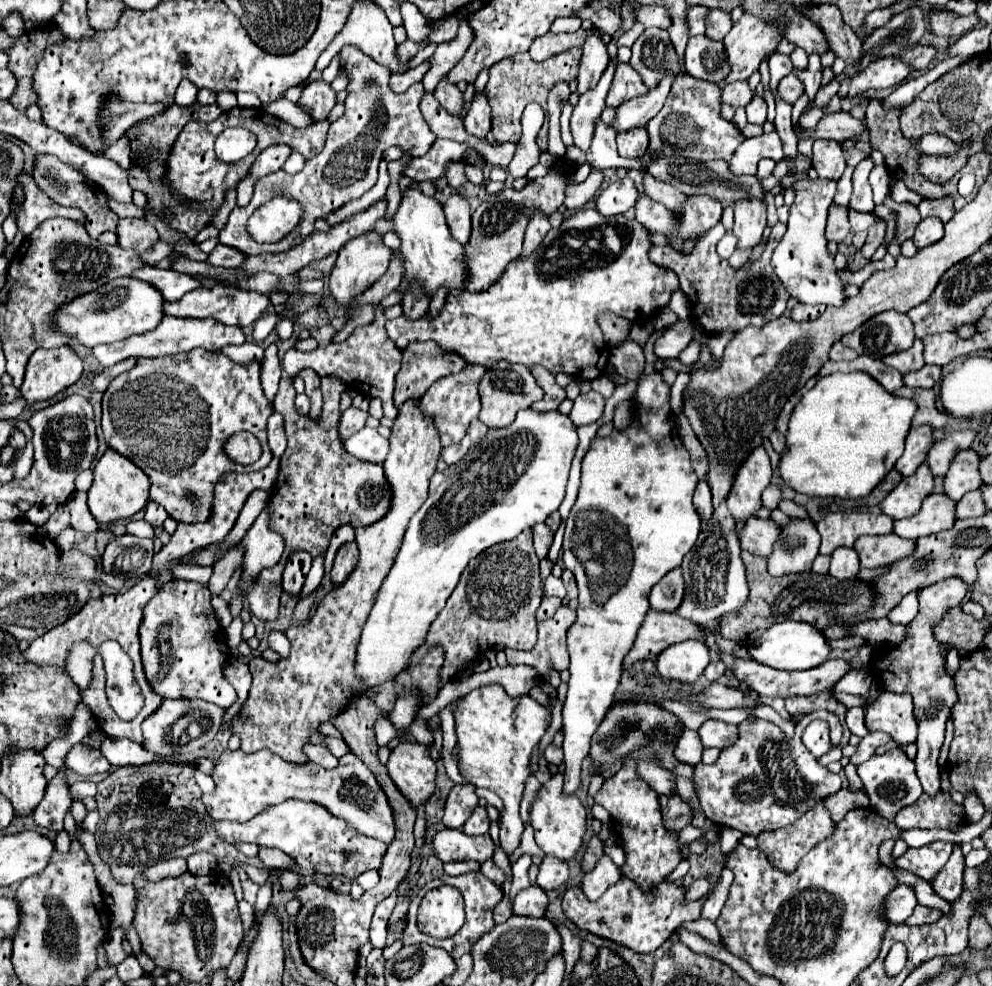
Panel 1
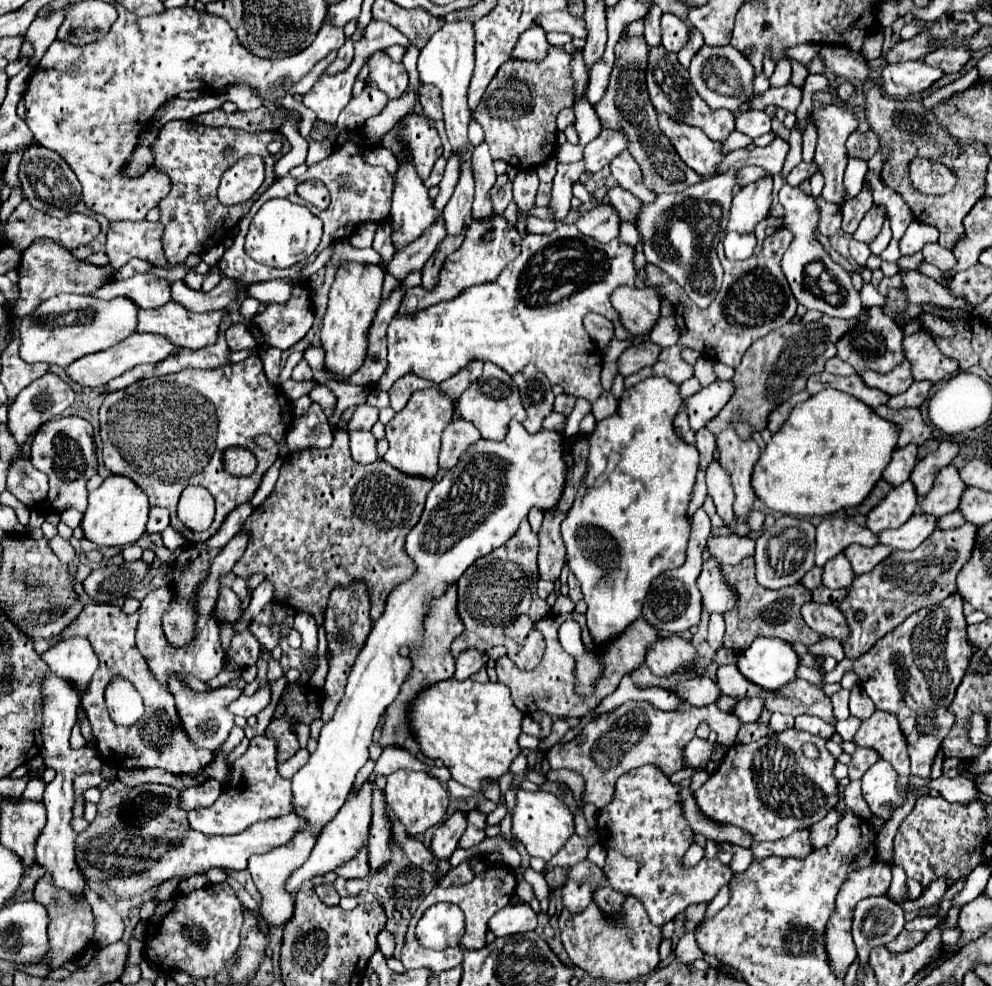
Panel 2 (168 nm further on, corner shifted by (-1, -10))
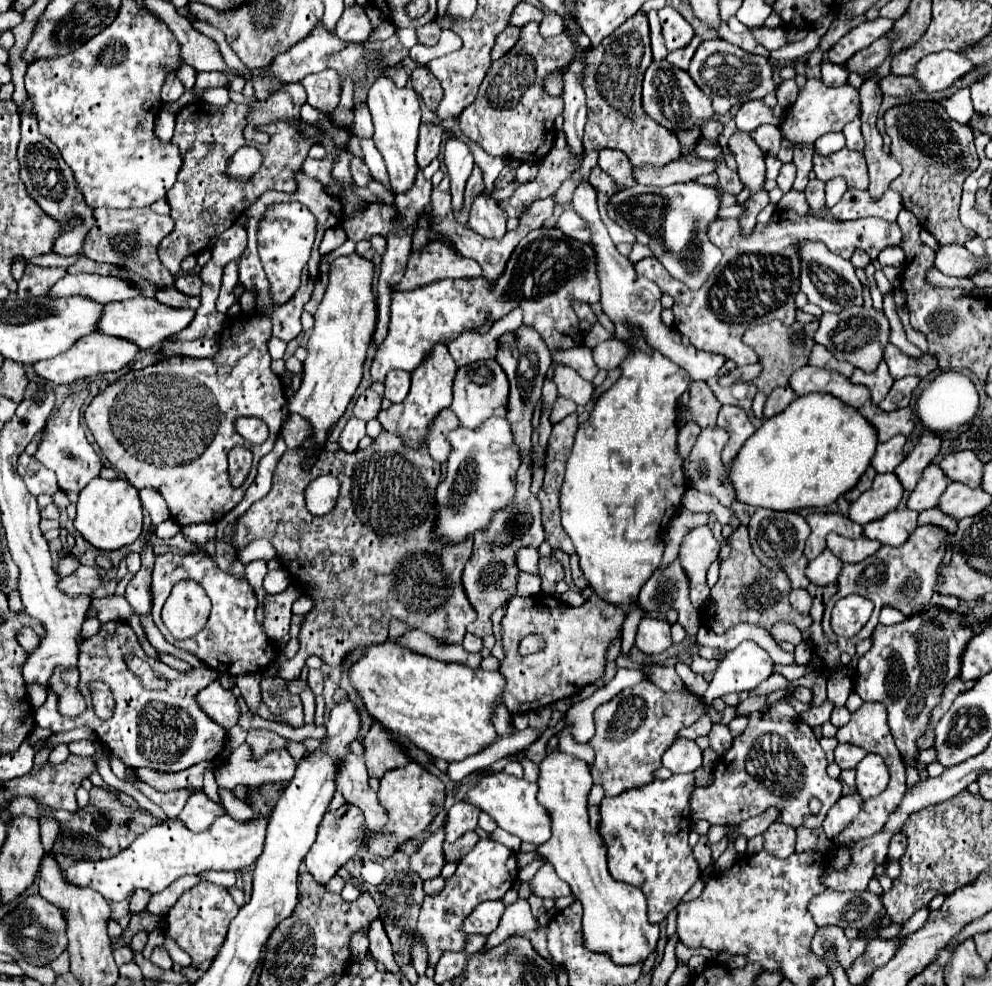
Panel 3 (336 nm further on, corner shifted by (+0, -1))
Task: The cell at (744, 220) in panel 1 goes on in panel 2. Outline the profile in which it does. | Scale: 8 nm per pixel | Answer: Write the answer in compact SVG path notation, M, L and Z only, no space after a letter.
M758 179L752 185L740 189L732 199L728 231L736 231L742 235L754 233L756 225L768 217L772 203L772 179Z

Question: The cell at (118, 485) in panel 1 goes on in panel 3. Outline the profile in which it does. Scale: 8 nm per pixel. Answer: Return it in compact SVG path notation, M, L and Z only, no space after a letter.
M123 478L91 480L79 492L79 500L75 506L77 506L77 516L73 524L77 532L97 550L119 550L123 546L129 546L139 538L143 530L143 512L141 512L139 492Z

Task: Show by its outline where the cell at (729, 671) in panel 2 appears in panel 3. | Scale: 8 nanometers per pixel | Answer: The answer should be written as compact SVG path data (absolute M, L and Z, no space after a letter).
M691 656L691 662L689 662L689 668L695 672L695 674L705 674L705 672L715 672L717 668L717 660L705 660L701 656Z

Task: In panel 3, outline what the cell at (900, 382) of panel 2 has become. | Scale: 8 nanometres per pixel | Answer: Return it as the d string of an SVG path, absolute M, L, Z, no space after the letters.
M881 362L877 366L877 370L871 372L871 374L867 374L863 370L855 370L849 380L853 384L867 386L869 392L871 392L871 402L875 402L875 404L879 404L887 396L887 392L891 390L891 386L893 386L893 378L889 376L889 370L887 370L885 362Z

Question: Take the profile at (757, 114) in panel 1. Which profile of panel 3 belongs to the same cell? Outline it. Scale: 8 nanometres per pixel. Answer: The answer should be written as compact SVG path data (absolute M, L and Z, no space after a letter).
M753 100L753 102L745 102L739 110L737 110L737 128L743 132L753 132L755 128L763 126L763 124L773 124L779 126L783 118L783 108L775 106L769 108L763 100Z

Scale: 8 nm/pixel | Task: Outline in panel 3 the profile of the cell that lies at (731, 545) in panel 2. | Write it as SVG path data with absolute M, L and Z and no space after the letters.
M709 526L691 528L679 546L679 560L685 576L689 578L689 598L691 604L699 610L709 600L707 570L717 556L717 540L713 538Z

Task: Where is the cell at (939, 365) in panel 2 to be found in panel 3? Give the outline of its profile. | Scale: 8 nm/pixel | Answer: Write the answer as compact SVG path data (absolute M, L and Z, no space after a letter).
M893 344L885 346L883 360L887 362L893 380L899 380L899 378L903 378L903 376L919 376L919 378L925 378L929 372L937 370L937 362L935 362L935 358L931 358L929 354L925 354L925 356L919 358L919 360L913 360L913 358L903 356L903 354L899 352L899 348L893 346Z

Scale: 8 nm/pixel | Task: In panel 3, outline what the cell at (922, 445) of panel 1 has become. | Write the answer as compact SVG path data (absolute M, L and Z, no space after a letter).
M903 434L893 436L885 444L877 444L877 450L875 450L873 458L871 458L871 466L881 474L893 472L895 466L903 460L903 444L905 444Z

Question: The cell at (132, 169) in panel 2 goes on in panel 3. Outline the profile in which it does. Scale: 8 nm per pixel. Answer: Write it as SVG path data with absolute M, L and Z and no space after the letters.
M163 106L161 114L155 120L155 134L159 136L159 140L169 142L173 136L173 124L175 124L175 114L167 110L167 106Z

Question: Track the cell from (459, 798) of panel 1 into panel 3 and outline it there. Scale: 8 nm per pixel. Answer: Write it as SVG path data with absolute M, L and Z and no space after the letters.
M441 828L419 848L419 852L411 856L409 866L413 872L421 876L421 880L431 880L441 874L441 868L445 866L445 858L441 850L443 842L445 842L445 830Z

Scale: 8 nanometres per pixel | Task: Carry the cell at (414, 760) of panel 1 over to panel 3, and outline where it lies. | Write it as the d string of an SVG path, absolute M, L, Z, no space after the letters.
M409 762L399 770L385 772L385 776L381 778L377 800L381 802L381 806L385 806L389 814L389 834L377 834L379 838L367 840L365 846L369 848L369 854L375 858L389 858L393 850L401 850L405 842L417 838L439 814L439 810L445 804L445 796L447 792L443 782L415 762Z

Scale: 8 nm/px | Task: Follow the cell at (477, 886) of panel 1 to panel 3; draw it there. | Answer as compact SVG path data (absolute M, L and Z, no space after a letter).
M481 838L475 848L457 864L457 870L451 878L445 880L445 888L437 896L427 896L421 914L415 940L423 940L429 950L429 964L437 964L445 952L461 952L465 944L465 934L461 930L463 920L471 914L475 906L485 900L501 900L503 894L511 888L519 872L517 856L507 846Z

